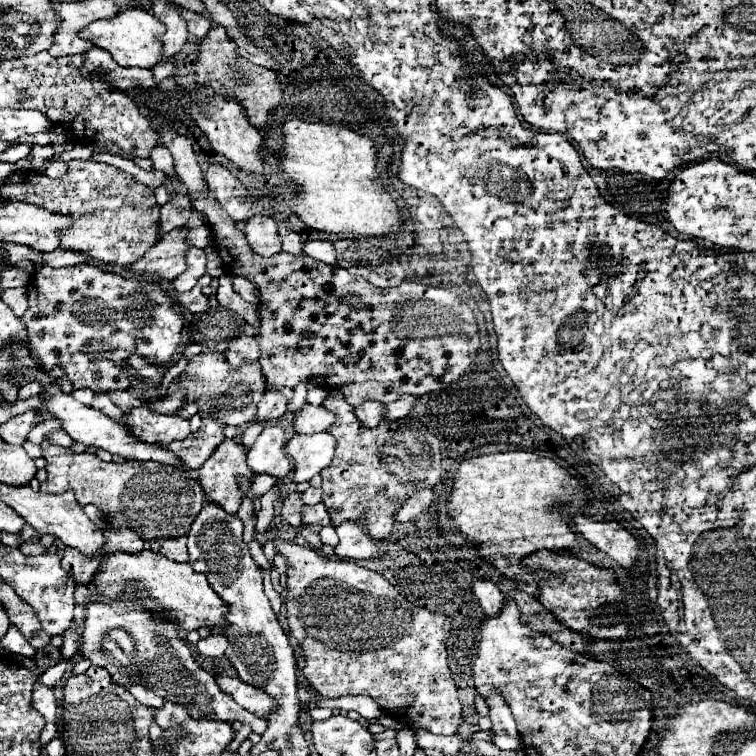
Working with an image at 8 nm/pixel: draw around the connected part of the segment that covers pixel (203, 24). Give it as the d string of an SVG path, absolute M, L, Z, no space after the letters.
M183 9L181 15L183 15L183 19L187 19L191 37L197 37L197 39L205 37L205 33L207 33L209 27L211 27L211 21L209 21L205 15L199 15L199 13L193 13L193 11L187 11L187 9Z

